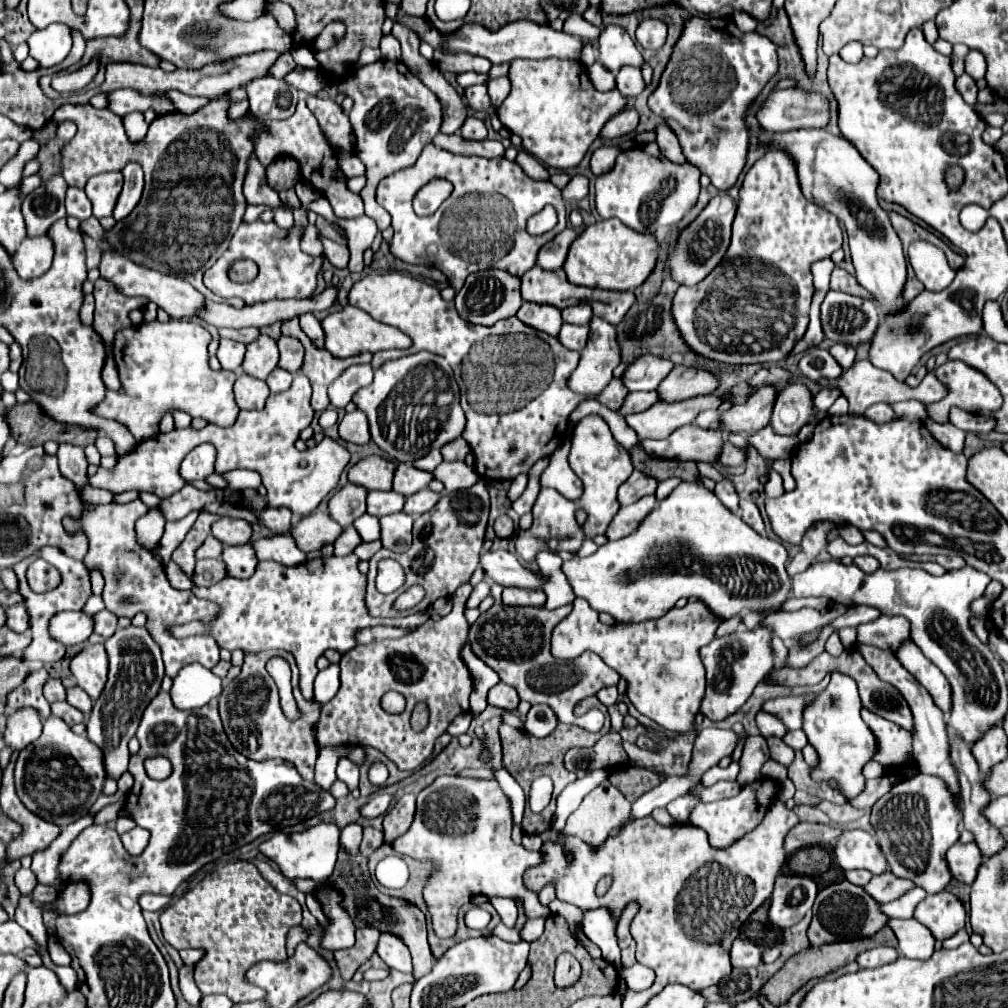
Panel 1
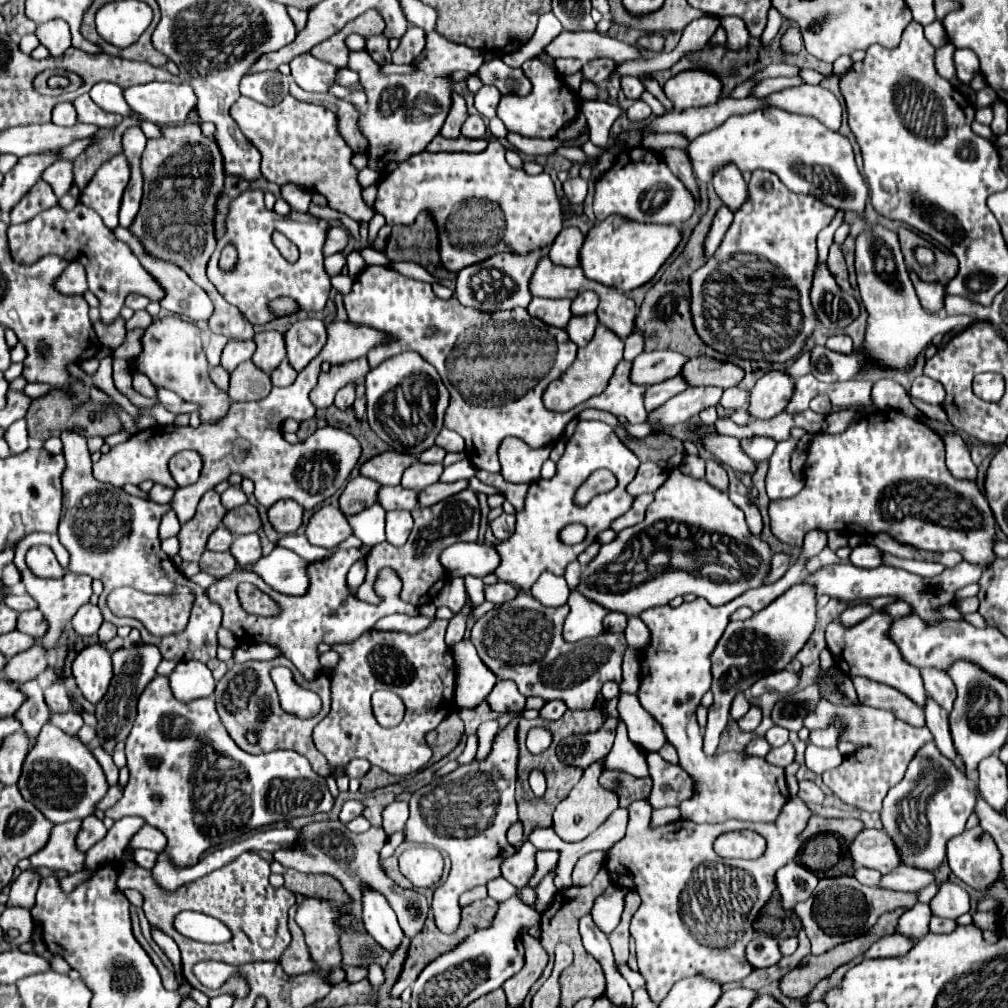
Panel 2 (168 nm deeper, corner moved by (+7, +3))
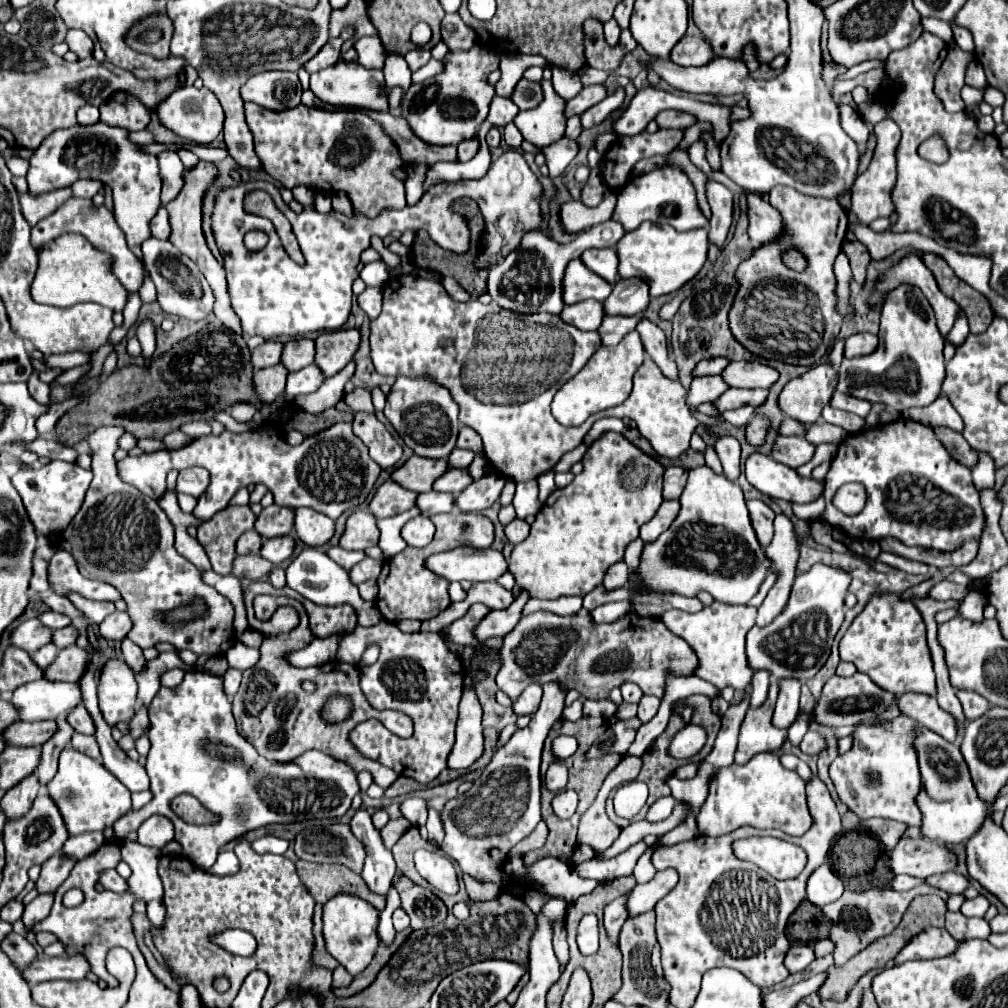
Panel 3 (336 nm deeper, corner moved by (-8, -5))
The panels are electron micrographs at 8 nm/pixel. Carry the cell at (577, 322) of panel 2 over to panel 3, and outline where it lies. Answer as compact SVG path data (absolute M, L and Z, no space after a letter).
M604 316L604 324L598 328L602 336L602 344L612 346L618 344L628 332L636 328L642 316Z

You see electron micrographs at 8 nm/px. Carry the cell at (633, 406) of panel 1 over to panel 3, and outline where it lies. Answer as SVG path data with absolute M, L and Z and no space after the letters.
M702 376L694 378L688 390L688 406L700 406L702 402L718 400L728 390L722 376Z

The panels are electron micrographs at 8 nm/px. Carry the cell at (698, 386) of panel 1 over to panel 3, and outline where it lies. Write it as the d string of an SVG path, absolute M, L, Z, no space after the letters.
M742 360L732 362L724 372L724 380L728 380L730 386L736 388L770 388L778 380L778 370L772 366L766 366L758 360Z

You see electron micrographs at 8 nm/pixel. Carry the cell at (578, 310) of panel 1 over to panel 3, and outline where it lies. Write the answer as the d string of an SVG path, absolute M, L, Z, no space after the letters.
M622 278L614 284L612 294L604 302L606 314L634 316L642 314L650 304L650 286L640 278Z

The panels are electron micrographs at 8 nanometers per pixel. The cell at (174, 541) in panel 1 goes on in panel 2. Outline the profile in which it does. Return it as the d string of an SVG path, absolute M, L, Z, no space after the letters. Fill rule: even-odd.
M333 320L333 322L327 322L325 328L327 328L327 342L325 342L323 352L297 374L297 380L291 386L273 388L269 396L259 402L231 404L231 410L227 412L225 420L217 424L201 424L197 428L155 426L149 430L141 430L133 434L127 442L121 442L113 446L107 454L103 454L101 460L93 464L93 476L99 482L105 482L117 488L123 484L139 484L143 480L151 480L167 488L177 488L167 468L169 458L181 450L197 450L203 458L203 470L201 470L199 482L185 486L185 488L177 488L175 498L173 498L173 510L175 514L179 510L181 524L193 518L201 496L207 490L211 490L215 484L227 480L229 474L241 474L241 476L251 478L255 482L257 502L265 508L269 508L271 504L283 498L295 500L305 510L315 508L317 504L321 504L323 500L327 500L329 496L333 496L337 490L345 486L349 472L353 470L353 466L357 464L361 456L361 446L351 434L347 434L345 430L331 428L331 426L319 428L305 442L289 444L281 434L281 424L287 418L309 420L315 414L315 408L309 402L309 392L317 384L317 376L319 376L323 360L349 362L349 360L365 356L365 352L369 352L371 348L391 340L389 334L377 328L355 324L349 320ZM143 442L145 442L145 454L141 452Z

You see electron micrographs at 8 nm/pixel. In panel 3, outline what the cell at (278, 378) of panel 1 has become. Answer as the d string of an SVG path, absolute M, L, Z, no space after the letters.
M310 364L304 370L296 370L288 374L288 384L286 384L286 396L296 398L302 394L316 392L324 382L324 374L316 364Z

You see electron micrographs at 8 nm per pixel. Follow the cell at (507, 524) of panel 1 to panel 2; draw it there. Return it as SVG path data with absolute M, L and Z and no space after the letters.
M503 512L499 518L491 522L491 530L497 540L507 540L513 534L513 528L515 528L515 516L507 512Z

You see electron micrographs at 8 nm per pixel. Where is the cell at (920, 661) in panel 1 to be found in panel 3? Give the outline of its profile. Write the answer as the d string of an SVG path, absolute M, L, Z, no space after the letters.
M958 690L958 700L962 702L962 708L964 708L964 714L966 714L966 720L972 722L972 720L978 720L984 712L988 712L990 708L990 702L984 700L980 694L976 692L968 692L968 690Z

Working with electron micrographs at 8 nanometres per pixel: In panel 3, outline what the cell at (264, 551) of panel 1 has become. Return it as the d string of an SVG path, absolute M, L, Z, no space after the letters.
M340 546L330 548L328 550L328 556L332 556L332 560L336 560L342 568L348 568L348 570L366 558L364 552L350 552L350 550L344 550Z

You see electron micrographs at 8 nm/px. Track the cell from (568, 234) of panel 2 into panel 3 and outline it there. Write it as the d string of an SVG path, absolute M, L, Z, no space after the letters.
M594 248L592 252L584 252L582 260L584 264L588 264L588 268L592 268L592 272L602 276L610 284L618 280L618 254L614 248L602 248L602 250Z

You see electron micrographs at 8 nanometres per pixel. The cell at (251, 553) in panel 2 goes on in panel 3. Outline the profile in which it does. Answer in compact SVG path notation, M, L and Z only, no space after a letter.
M278 536L278 538L266 538L264 544L262 544L262 550L260 554L274 562L274 564L280 564L284 560L288 560L292 556L296 548L296 538L294 536Z

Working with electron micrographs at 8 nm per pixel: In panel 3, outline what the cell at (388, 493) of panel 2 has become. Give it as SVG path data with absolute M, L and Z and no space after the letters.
M426 492L418 496L418 508L422 516L434 516L440 512L452 512L456 508L454 504L454 494L444 494L444 492Z

